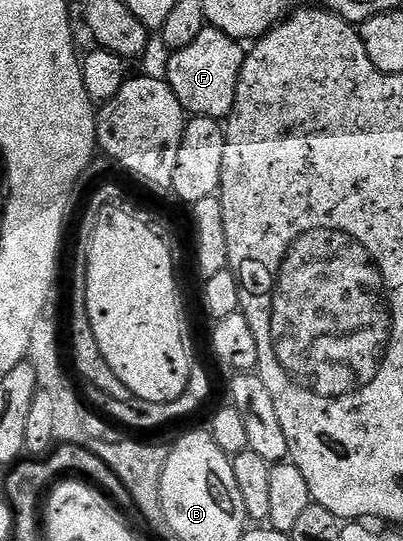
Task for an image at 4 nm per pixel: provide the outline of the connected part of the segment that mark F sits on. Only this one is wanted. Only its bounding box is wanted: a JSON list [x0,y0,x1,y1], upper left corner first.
[165,26,245,121]

